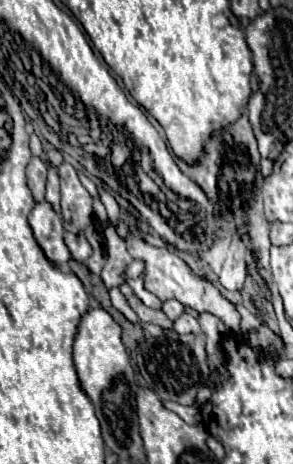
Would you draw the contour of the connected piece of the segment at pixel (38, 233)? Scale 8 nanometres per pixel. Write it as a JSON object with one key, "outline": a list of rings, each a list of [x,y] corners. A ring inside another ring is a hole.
{"outline":[[[40,202],[34,206],[34,210],[28,216],[30,228],[34,232],[34,238],[46,258],[54,266],[62,266],[70,260],[70,252],[64,244],[64,228],[62,228],[62,216],[52,210],[48,202]]]}

